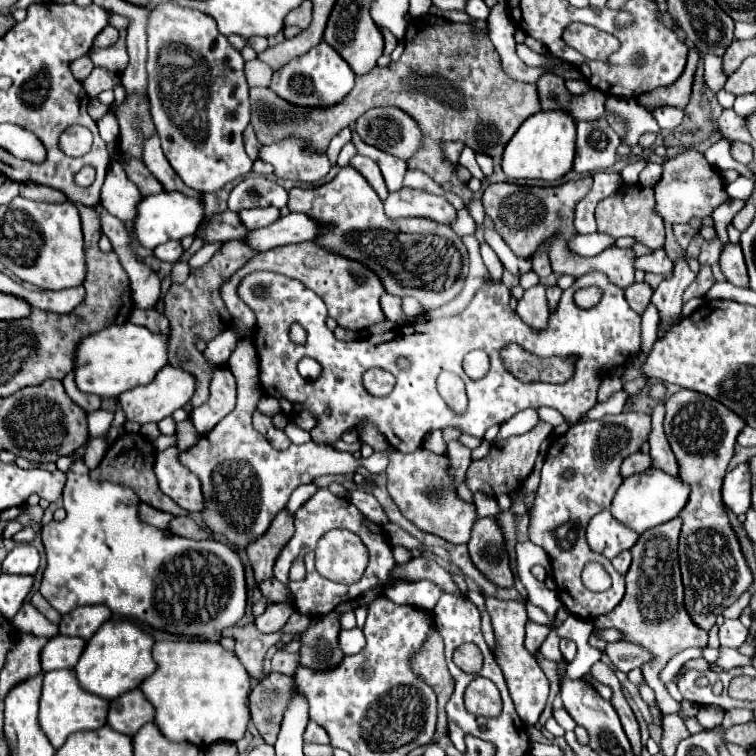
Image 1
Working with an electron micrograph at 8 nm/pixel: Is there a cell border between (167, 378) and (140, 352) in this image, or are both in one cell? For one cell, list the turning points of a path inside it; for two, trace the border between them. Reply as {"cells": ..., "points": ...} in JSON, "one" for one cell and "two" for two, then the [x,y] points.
{"cells":"two","points":[[118,398],[123,392],[128,392],[140,385],[150,384],[155,379],[155,376],[168,365]]}

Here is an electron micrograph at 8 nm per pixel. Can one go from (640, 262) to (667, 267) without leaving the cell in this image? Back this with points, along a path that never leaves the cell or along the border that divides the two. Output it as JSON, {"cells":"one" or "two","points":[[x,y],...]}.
{"cells":"one","points":[[653,263]]}

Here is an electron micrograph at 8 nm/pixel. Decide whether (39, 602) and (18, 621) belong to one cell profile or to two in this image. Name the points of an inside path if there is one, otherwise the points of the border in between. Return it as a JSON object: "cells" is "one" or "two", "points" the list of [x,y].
{"cells":"two","points":[[31,602],[33,606],[35,606],[35,608],[37,608],[50,622],[52,622],[52,624],[56,624],[58,626]]}

